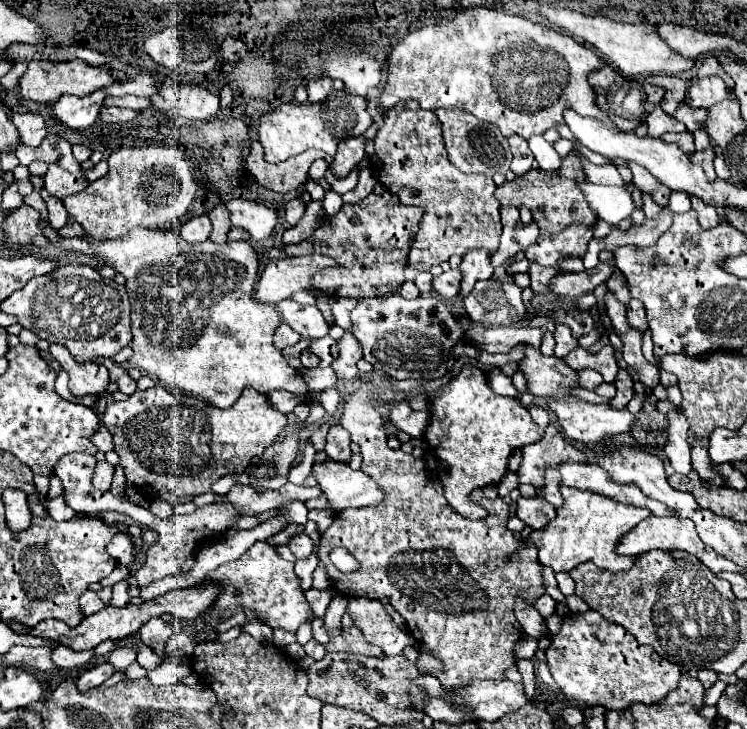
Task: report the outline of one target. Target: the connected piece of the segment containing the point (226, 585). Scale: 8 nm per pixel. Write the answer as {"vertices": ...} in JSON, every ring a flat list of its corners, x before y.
{"vertices":[[257,541,235,563,225,563,211,571,205,577,205,583,213,583,221,591,215,599,215,605,211,605,209,609,211,619,215,619,217,623,229,619,241,609,251,609,269,627,295,633,303,623,311,623,315,619,301,589,301,579,295,575,293,563,285,561,277,553,277,547,269,545,267,541]]}

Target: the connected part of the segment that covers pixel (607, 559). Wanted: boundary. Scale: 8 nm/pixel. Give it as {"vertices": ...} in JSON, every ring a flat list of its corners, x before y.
{"vertices":[[561,487,563,495,563,507,559,507,555,513,555,521,545,525,543,529,531,531,529,541,539,549,539,561,553,571,571,571,575,565,583,561,593,561,597,567,607,571,627,571,635,565,637,557,631,555,619,555,617,545,623,535,627,535,635,525,651,513,647,509,621,503,615,499,609,499,599,493,581,491,577,487]]}

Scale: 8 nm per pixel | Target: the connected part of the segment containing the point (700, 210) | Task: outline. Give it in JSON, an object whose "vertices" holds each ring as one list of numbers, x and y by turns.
{"vertices":[[691,197,691,203,693,203,693,209,695,209,697,215,699,215,699,225,701,225,703,229,709,229,709,227,715,227,715,225,717,225,719,215,717,215,717,211,715,211,711,205,703,203,703,201,697,199,697,197]]}

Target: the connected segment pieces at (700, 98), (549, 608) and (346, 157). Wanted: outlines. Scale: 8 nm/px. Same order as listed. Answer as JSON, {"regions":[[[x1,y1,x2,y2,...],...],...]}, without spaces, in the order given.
{"regions":[[[705,77,691,83,685,95,685,103,691,107,705,107,709,109,715,101,727,99,727,89,721,77]],[[543,593,541,597,537,597,537,599,535,599,535,605,533,605,533,607,541,613,541,617,545,617,545,619,547,619,549,615,553,615,553,613,555,613,555,605,557,605,557,603,555,603,547,593]],[[373,123,363,137,349,137,349,139,343,139,337,147,337,153,333,157,333,161,329,163,329,171,337,177,337,179,345,179,355,167,357,163,365,157,365,151,363,151,363,145,365,141,373,139,377,129,379,129,381,123]]]}

